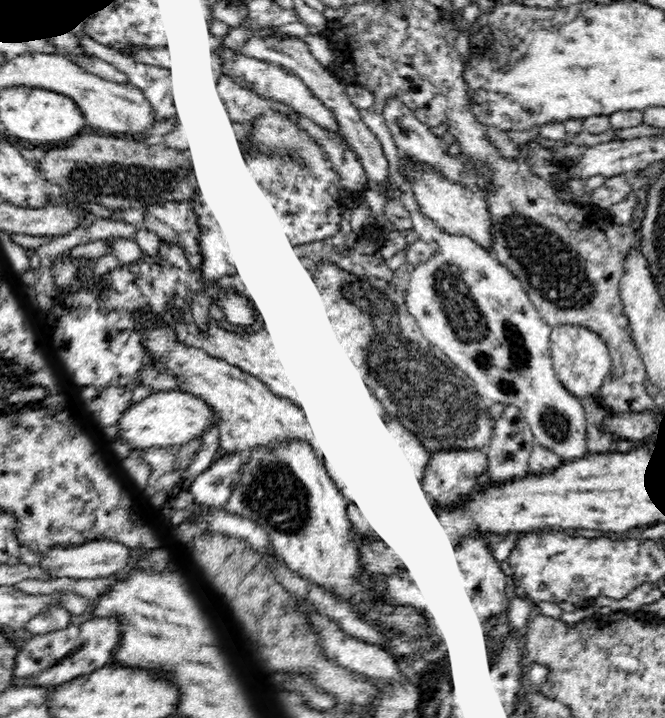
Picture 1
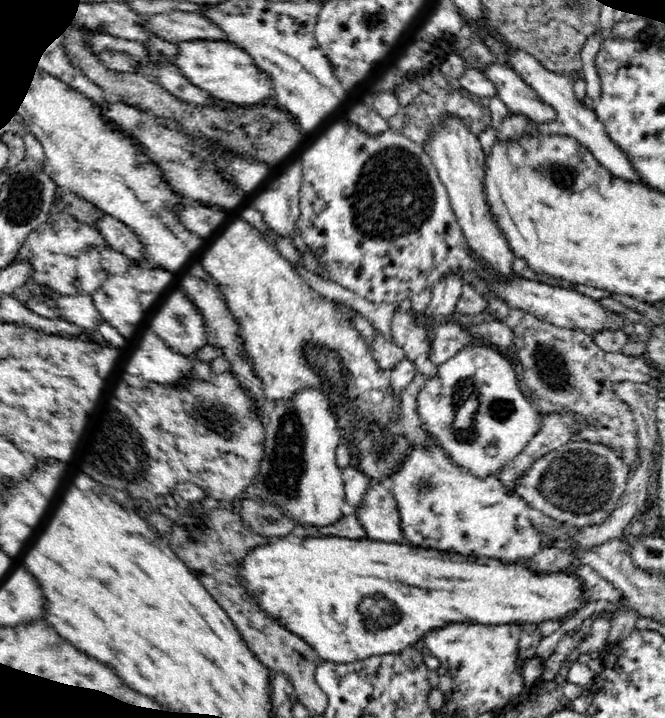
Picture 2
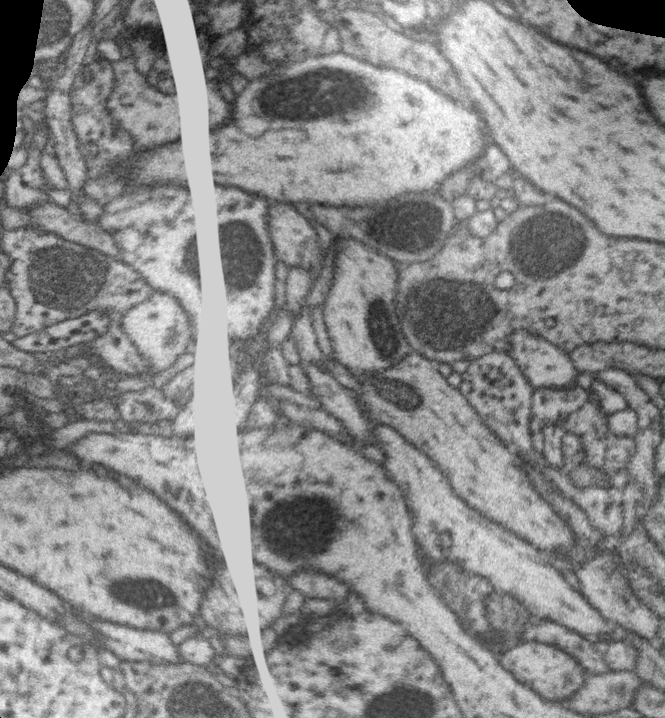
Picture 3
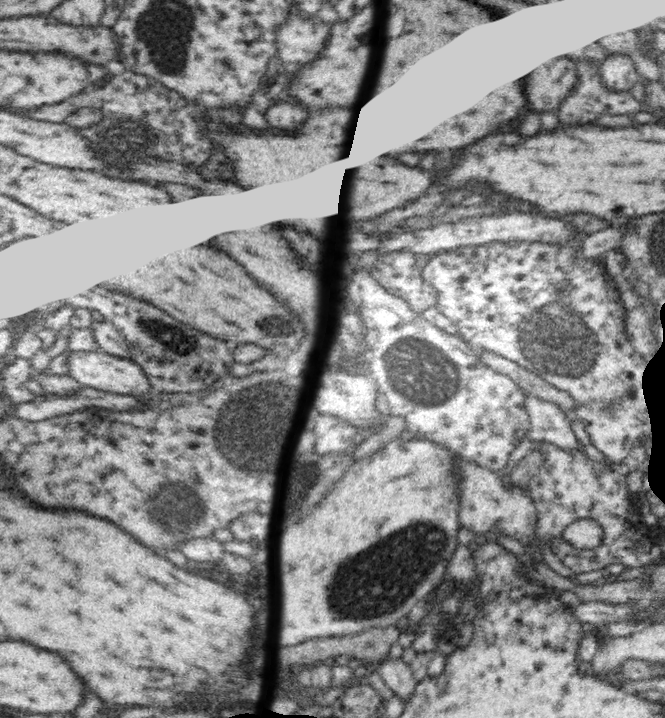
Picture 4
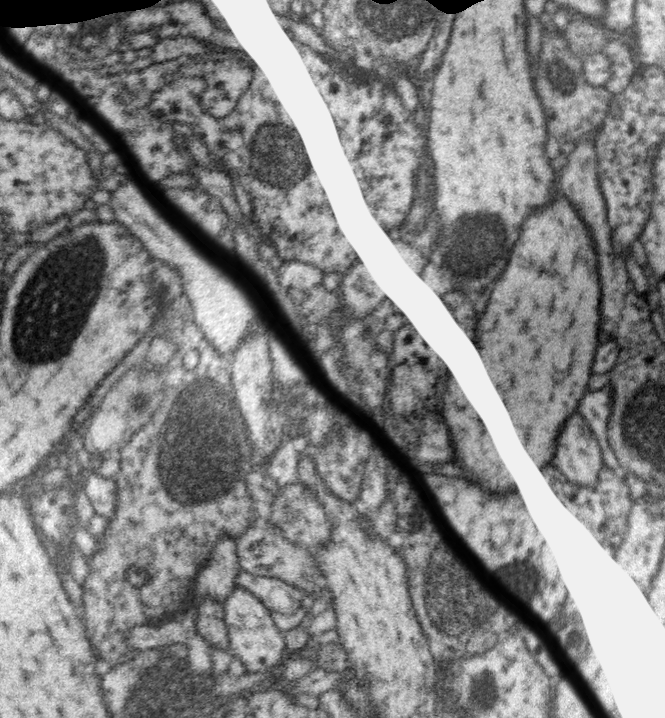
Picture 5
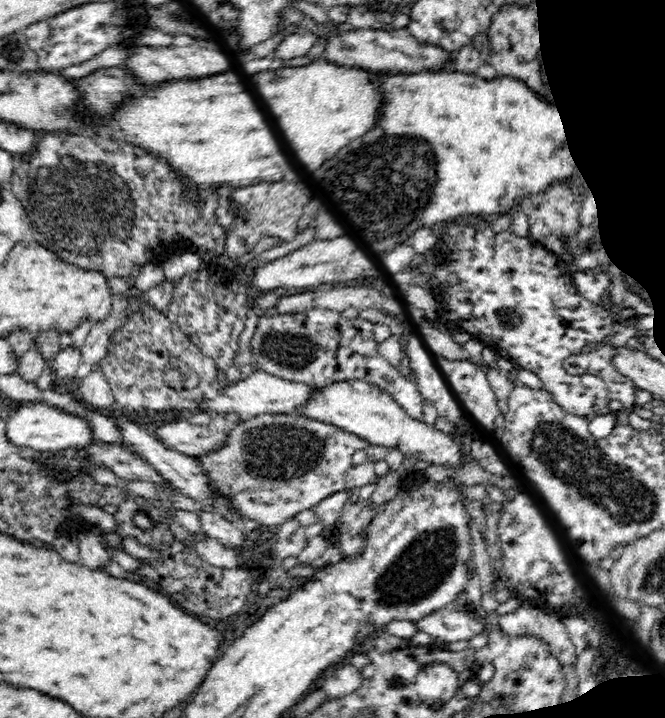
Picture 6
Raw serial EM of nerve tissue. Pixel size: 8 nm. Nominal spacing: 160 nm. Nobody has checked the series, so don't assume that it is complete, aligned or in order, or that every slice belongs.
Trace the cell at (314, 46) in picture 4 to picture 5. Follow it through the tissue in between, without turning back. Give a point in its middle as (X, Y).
(577, 457)

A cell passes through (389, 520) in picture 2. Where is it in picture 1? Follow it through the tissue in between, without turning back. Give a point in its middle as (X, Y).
(448, 476)

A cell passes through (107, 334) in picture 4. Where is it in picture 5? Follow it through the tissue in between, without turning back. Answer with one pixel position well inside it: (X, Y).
(277, 596)

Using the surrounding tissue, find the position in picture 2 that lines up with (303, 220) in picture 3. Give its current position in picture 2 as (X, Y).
(358, 516)

